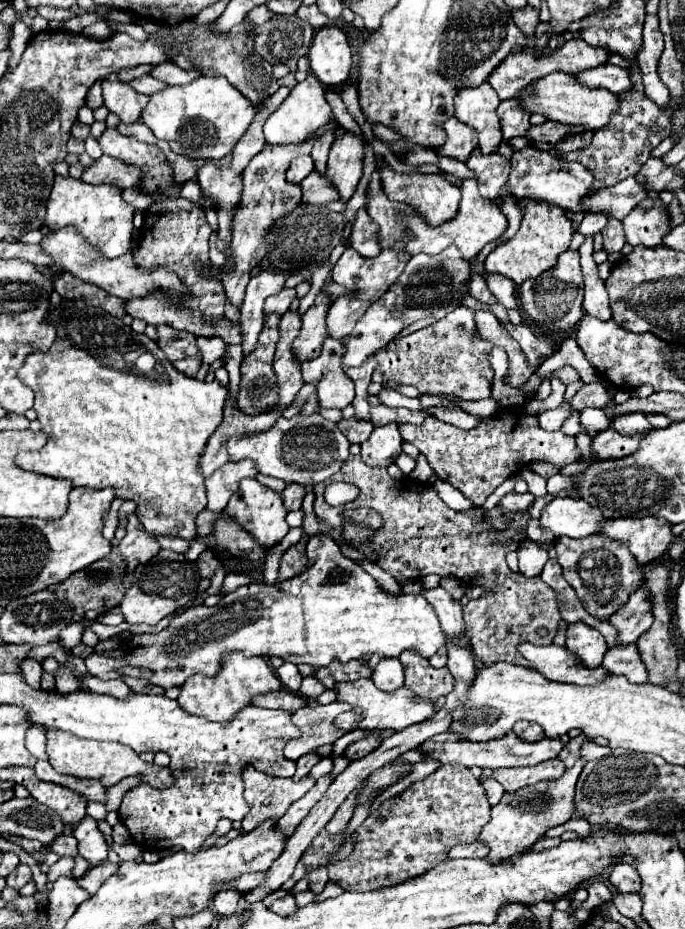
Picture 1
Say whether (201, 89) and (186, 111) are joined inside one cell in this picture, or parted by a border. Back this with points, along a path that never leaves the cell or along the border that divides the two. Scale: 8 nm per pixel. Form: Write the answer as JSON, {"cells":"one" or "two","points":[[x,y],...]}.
{"cells":"one","points":[[198,102]]}

